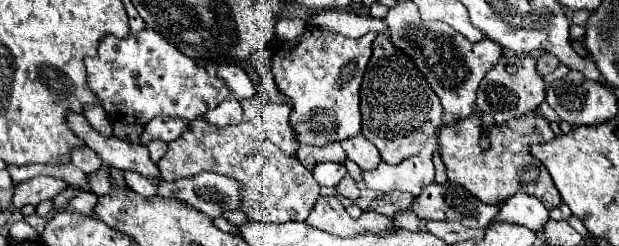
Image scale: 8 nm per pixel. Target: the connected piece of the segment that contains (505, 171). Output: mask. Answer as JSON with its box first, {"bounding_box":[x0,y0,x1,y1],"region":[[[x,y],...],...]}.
{"bounding_box":[439,111,561,209],"region":[[[531,111],[503,125],[495,125],[489,131],[489,153],[481,153],[481,147],[477,147],[481,129],[483,127],[479,115],[469,115],[467,119],[441,127],[443,133],[439,133],[439,155],[447,167],[447,175],[451,181],[463,185],[471,195],[489,205],[501,205],[519,191],[537,197],[547,205],[547,209],[555,209],[561,205],[561,197],[557,195],[547,169],[529,153],[531,143],[545,143],[555,137],[545,117],[535,117],[535,113]]]}

